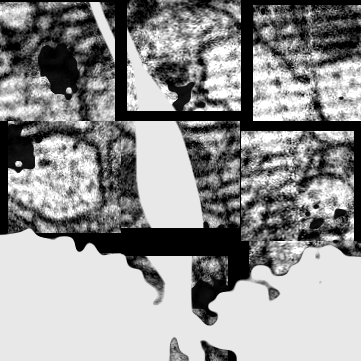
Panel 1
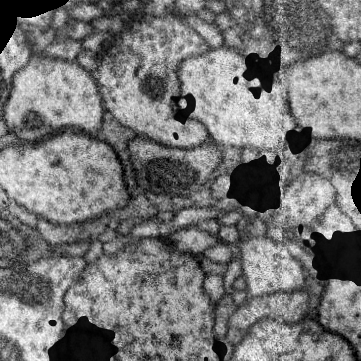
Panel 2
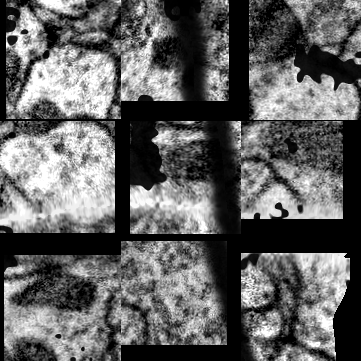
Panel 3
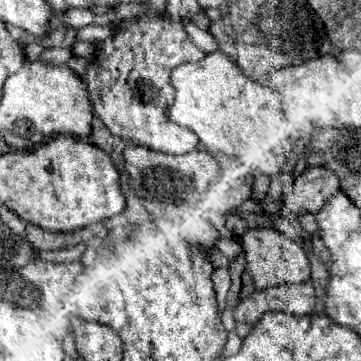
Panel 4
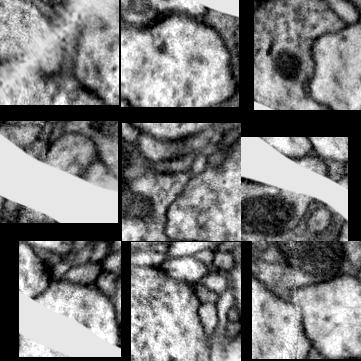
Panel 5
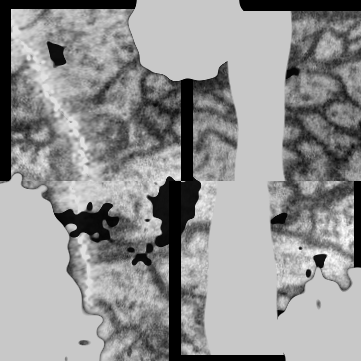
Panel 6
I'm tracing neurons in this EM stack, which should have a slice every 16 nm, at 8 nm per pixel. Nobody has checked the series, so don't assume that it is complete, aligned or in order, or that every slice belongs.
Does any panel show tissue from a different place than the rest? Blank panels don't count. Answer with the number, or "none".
6

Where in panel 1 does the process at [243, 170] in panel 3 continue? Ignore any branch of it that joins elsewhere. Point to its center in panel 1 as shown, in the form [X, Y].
[326, 202]

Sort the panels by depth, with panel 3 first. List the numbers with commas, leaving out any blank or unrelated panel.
3, 4, 5, 2, 1

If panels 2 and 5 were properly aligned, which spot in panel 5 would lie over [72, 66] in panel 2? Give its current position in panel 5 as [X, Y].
[91, 291]

